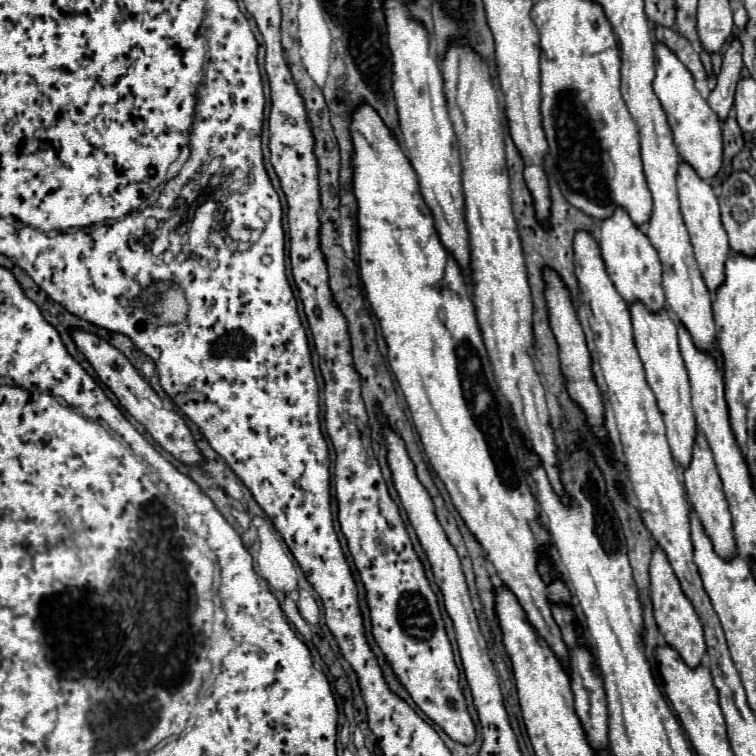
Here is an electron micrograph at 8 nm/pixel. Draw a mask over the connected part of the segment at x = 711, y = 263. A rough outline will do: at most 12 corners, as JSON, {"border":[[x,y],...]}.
{"border":[[681,162],[681,214],[709,292],[725,280],[727,232],[711,186]]}

